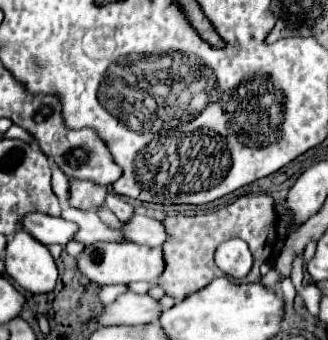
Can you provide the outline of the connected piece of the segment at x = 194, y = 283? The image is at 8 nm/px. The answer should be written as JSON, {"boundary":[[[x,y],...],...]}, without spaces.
{"boundary":[[[246,195],[238,197],[234,203],[204,215],[174,215],[166,217],[164,225],[170,233],[170,241],[162,247],[166,257],[166,269],[162,277],[158,277],[158,285],[166,291],[168,297],[182,301],[186,295],[202,289],[210,281],[218,277],[226,277],[216,265],[214,265],[214,251],[222,241],[228,241],[232,237],[244,239],[250,247],[250,253],[254,257],[254,267],[246,277],[246,283],[258,283],[260,281],[260,265],[268,261],[272,255],[272,247],[278,241],[276,235],[276,211],[274,211],[274,199],[270,195]]]}

